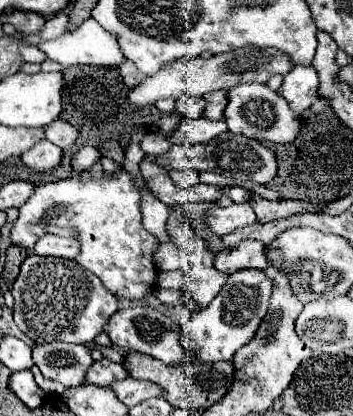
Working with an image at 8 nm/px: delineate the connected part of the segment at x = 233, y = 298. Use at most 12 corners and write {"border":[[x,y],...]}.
{"border":[[265,272],[227,278],[213,302],[183,314],[183,344],[201,362],[233,360],[271,298]]}

